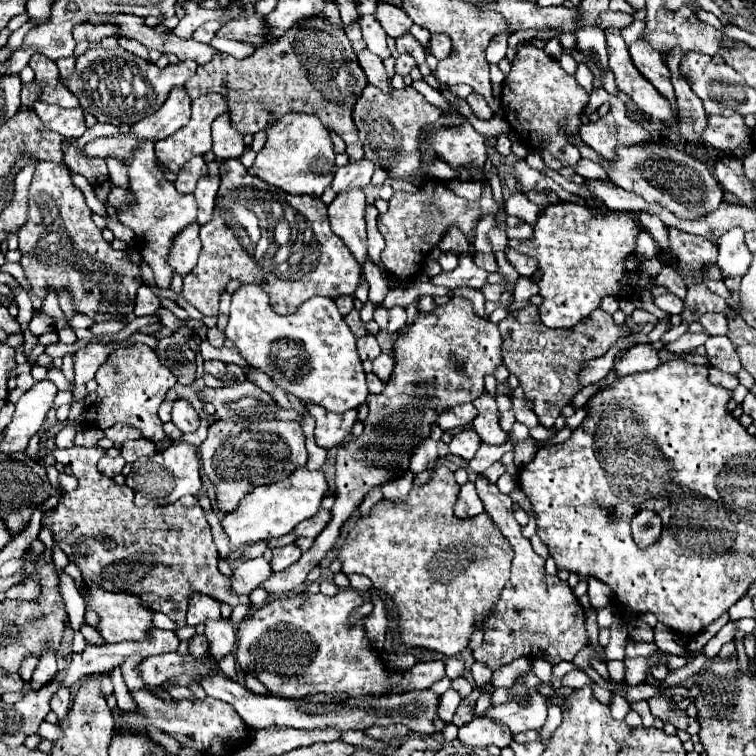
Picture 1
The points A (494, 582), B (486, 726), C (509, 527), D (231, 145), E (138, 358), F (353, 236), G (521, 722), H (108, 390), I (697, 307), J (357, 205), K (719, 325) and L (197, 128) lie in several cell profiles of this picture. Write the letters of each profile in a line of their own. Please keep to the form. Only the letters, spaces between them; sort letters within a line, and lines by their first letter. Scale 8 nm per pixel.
A
B
C
D
E H
F J
G
I
K
L

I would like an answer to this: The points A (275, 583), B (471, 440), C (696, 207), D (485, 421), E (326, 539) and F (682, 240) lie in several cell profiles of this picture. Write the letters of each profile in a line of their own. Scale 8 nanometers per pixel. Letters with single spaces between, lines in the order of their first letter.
A E
B
C
D
F

